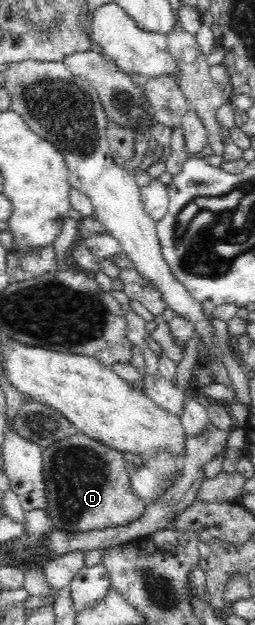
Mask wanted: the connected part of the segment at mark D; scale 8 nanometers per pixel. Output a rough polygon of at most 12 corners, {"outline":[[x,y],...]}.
{"outline":[[78,431],[44,447],[46,512],[73,532],[146,502],[119,452]]}

